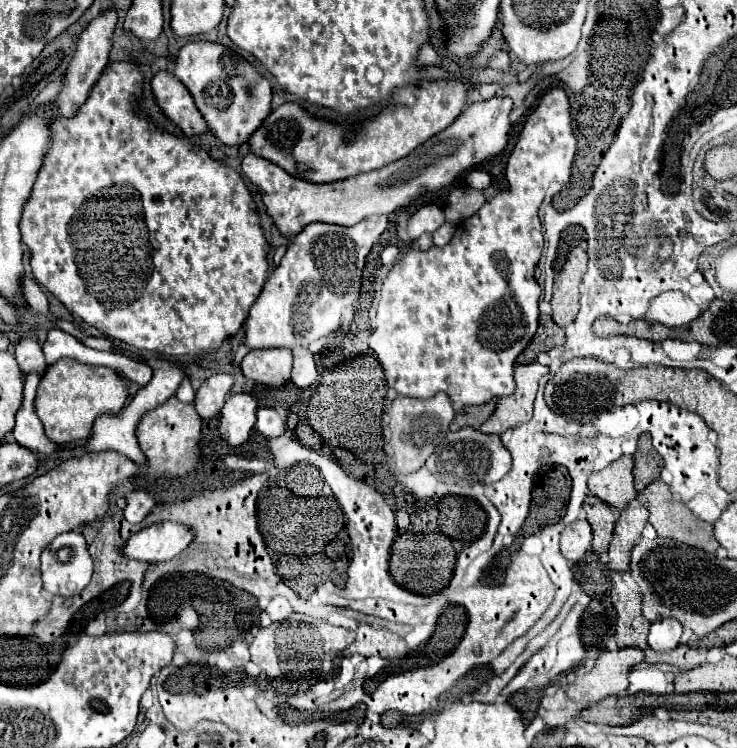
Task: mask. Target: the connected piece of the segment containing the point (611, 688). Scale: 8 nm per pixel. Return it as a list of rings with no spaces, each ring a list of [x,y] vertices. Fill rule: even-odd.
[[[626,647],[626,649],[618,649],[618,651],[604,651],[604,653],[596,659],[594,667],[592,667],[588,673],[578,675],[576,681],[570,683],[570,685],[562,685],[562,687],[556,687],[554,691],[546,693],[546,695],[542,697],[542,701],[540,701],[538,717],[542,717],[548,727],[556,729],[556,727],[566,725],[570,719],[578,717],[582,709],[588,709],[588,707],[596,705],[598,701],[602,701],[602,699],[606,699],[606,697],[624,697],[624,695],[628,695],[628,685],[630,685],[628,673],[632,671],[634,665],[638,665],[638,663],[642,663],[642,661],[644,661],[644,653],[640,655],[640,653],[638,653],[638,647]],[[628,649],[630,649],[630,651],[636,649],[634,655],[626,655]]]

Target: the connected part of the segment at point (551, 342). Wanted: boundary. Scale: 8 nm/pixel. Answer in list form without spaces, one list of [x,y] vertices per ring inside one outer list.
[[[540,315],[540,323],[538,323],[538,331],[532,339],[532,343],[520,353],[520,359],[518,363],[524,365],[524,363],[532,363],[538,353],[542,351],[550,351],[552,347],[558,347],[558,345],[564,345],[566,337],[564,337],[564,329],[558,327],[550,315]]]

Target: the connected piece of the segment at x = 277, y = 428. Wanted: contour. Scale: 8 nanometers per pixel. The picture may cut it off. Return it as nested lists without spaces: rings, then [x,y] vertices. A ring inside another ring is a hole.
[[[260,407],[258,413],[256,413],[254,429],[260,435],[264,435],[266,439],[274,439],[274,437],[280,437],[286,431],[286,421],[276,413],[276,409]]]

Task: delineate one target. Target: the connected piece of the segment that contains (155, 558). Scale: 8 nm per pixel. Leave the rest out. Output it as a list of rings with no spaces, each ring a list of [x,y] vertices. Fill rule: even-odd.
[[[162,521],[132,535],[124,547],[124,555],[146,563],[160,563],[180,555],[192,541],[194,531],[190,527]]]

